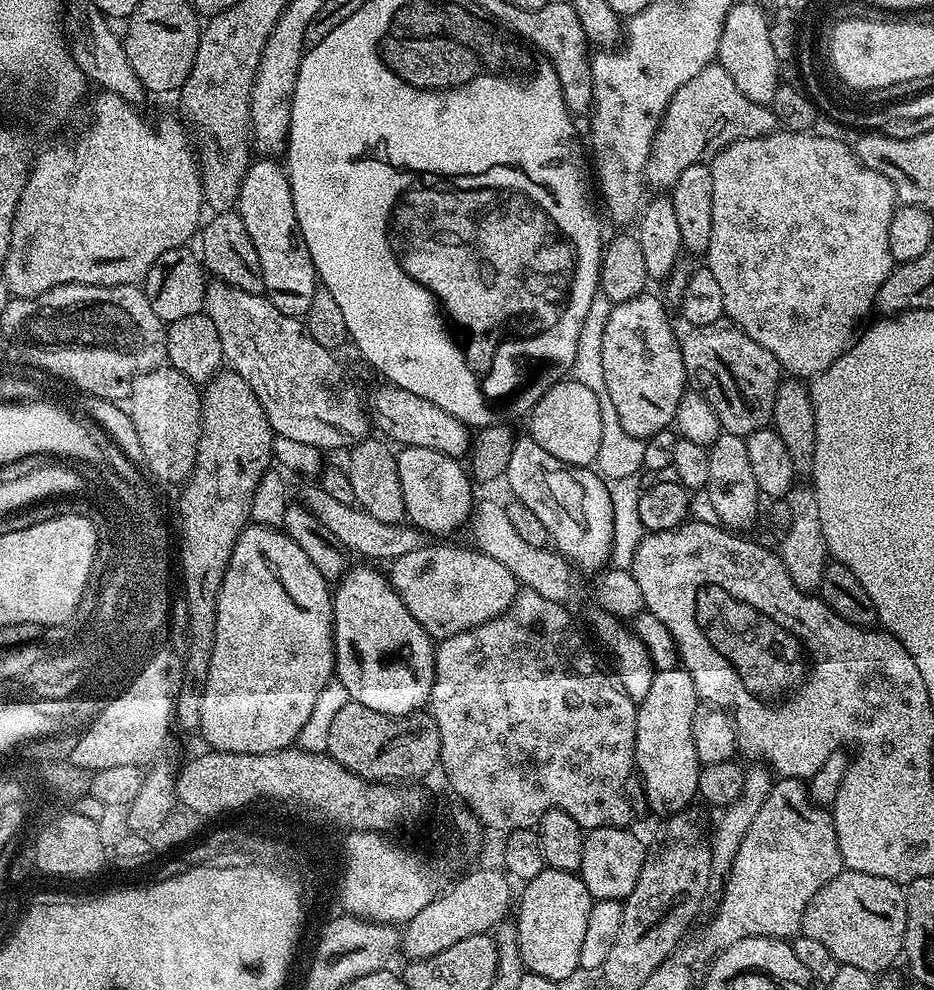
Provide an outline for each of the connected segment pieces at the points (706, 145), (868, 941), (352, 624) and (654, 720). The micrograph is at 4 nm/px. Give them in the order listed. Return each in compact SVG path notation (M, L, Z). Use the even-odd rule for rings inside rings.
M719 62L708 64L698 74L694 74L694 78L686 82L686 86L678 89L674 98L670 98L664 111L664 117L656 127L656 136L652 140L652 149L644 167L645 181L651 187L653 184L656 190L671 189L672 185L678 182L678 174L682 174L686 166L711 161L712 157L723 150L727 144L733 144L746 138L769 136L771 132L777 131L777 128L776 115L769 105L750 102L750 98L746 98L746 94L742 94L742 90L734 86L734 78L726 74L726 70Z
M841 870L826 886L822 886L819 894L808 903L808 909L804 911L804 924L807 931L812 934L819 933L819 928L824 924L823 942L837 961L858 966L858 970L879 974L886 971L896 959L901 959L906 934L907 901L905 889L890 878L878 878L874 874L865 872Z
M349 567L344 575L340 577L334 588L332 598L332 646L334 649L334 676L339 679L348 691L349 700L357 700L362 706L370 706L370 710L378 710L387 716L411 716L419 713L420 708L429 703L432 698L432 684L436 680L436 653L434 651L434 641L428 633L422 630L422 626L406 610L399 594L392 589L392 585L385 573L375 572L372 568L352 568Z
M677 666L672 669L662 669L657 671L650 682L650 690L646 690L646 698L642 698L636 705L636 737L634 738L634 750L636 751L635 771L640 772L640 780L644 783L644 796L648 799L648 804L656 812L661 812L661 817L667 818L677 812L683 812L689 807L688 803L698 796L698 778L700 777L701 762L698 754L695 753L694 737L691 733L691 723L694 722L695 712L698 707L698 697L696 695L696 687L690 678L690 674L683 666Z

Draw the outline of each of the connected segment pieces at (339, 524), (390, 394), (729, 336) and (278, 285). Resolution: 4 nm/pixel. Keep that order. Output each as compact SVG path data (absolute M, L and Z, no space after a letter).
M316 484L310 485L305 490L304 500L302 500L303 507L308 508L310 514L314 514L314 518L318 518L318 522L322 522L322 526L326 526L330 534L334 534L341 547L347 551L352 550L368 558L390 562L420 548L424 542L420 530L413 525L404 522L398 524L380 522L359 506L355 506L348 500L347 502L339 500L338 497L324 488L319 488Z
M395 386L383 387L374 389L369 396L366 396L366 411L375 431L377 428L381 432L379 433L381 437L387 438L396 446L438 450L442 454L457 458L469 455L469 425L463 424L461 420L450 414L446 414L446 410L434 406L434 402L430 402L426 398L418 398L418 394L410 394Z
M731 322L711 324L705 328L689 327L688 333L680 340L680 353L684 359L684 373L688 375L688 384L714 406L714 414L718 414L721 429L730 435L747 438L751 432L759 428L769 427L773 423L775 394L782 381L780 364L766 350L766 346L758 346L754 338L750 338L742 329Z
M260 158L249 163L248 173L244 175L240 187L238 211L246 226L246 234L250 234L250 242L254 242L254 250L258 250L263 295L278 310L282 310L282 314L304 318L317 290L318 277L304 235L300 233L292 184L288 181L287 171L276 164L279 163L272 158Z

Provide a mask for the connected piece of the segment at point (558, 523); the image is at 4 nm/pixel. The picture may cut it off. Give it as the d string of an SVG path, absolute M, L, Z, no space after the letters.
M531 438L517 439L512 445L510 462L506 473L506 481L512 487L512 492L519 503L530 506L534 514L546 526L551 547L565 557L573 569L581 572L596 572L605 563L609 563L612 555L612 535L614 522L609 485L604 478L593 469L576 468L564 464L554 454L546 454L542 446Z

